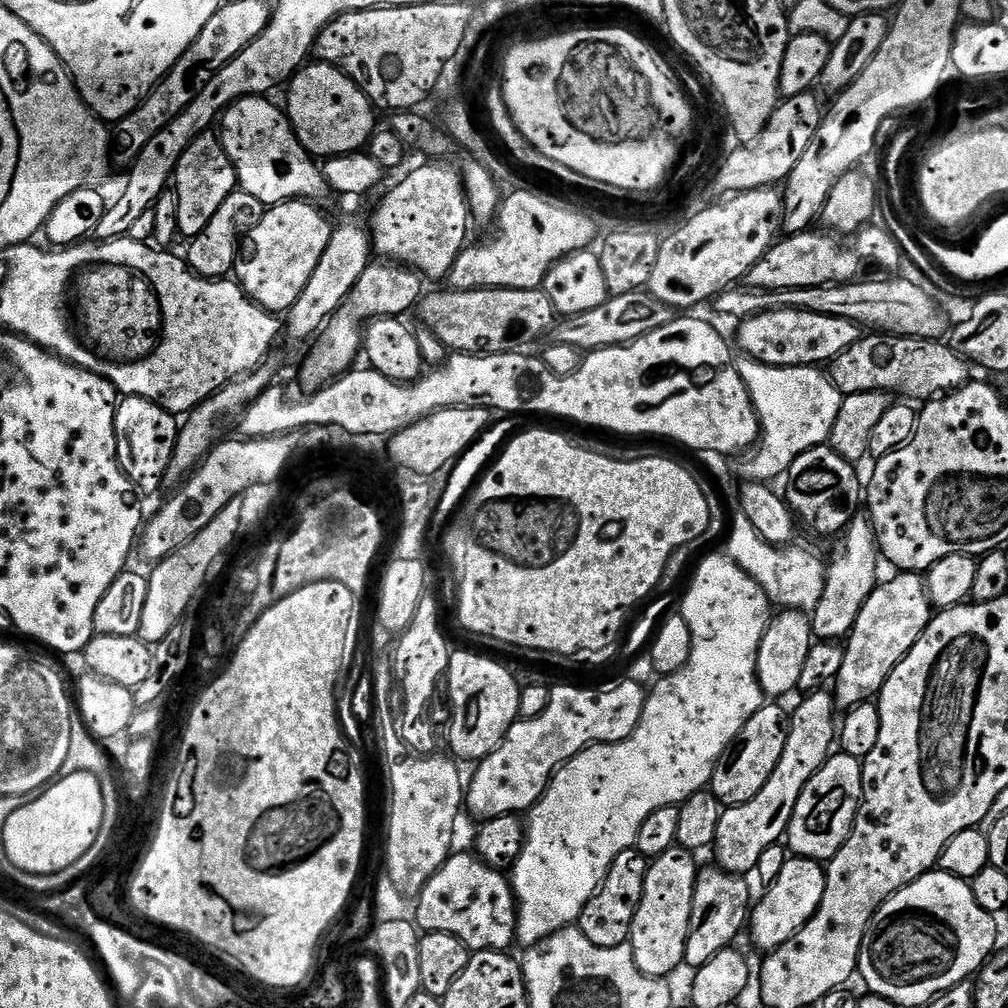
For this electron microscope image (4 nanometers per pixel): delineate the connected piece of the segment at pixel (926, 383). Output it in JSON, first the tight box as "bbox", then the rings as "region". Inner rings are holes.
{"bbox":[830,334,970,402],"region":[[[868,334],[854,342],[850,350],[842,350],[842,354],[830,361],[830,379],[841,397],[867,392],[901,392],[904,395],[901,397],[927,402],[963,388],[970,380],[969,365],[964,357],[955,347],[945,344],[934,340],[914,340],[910,336]]]}

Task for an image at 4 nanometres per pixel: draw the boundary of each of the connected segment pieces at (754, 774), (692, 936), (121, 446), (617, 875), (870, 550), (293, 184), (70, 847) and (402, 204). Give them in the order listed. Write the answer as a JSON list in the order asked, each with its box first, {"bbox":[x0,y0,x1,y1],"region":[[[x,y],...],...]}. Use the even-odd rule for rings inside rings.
[{"bbox":[710,702,790,808],"region":[[[765,702],[742,726],[738,738],[722,754],[722,758],[716,764],[712,775],[710,791],[718,798],[718,802],[725,808],[742,806],[750,802],[750,798],[758,795],[758,790],[770,782],[770,774],[774,774],[774,766],[778,766],[782,758],[782,750],[786,750],[786,738],[788,737],[788,726],[790,723],[789,709],[784,709],[780,702]]]},{"bbox":[684,866,754,970],"region":[[[719,866],[701,867],[696,874],[696,889],[690,914],[690,930],[686,938],[684,964],[695,970],[706,966],[710,958],[722,954],[722,950],[733,947],[737,942],[736,935],[745,931],[750,920],[750,909],[754,904],[754,895],[748,889],[743,875],[726,872]]]},{"bbox":[114,396,180,493],"region":[[[125,396],[116,405],[114,430],[120,469],[126,478],[130,478],[133,489],[143,493],[156,492],[160,487],[165,487],[164,475],[170,466],[170,458],[174,455],[174,446],[180,433],[177,417],[153,400]]]},{"bbox":[578,846,649,948],"region":[[[634,846],[622,850],[622,854],[614,858],[602,886],[596,891],[594,898],[586,902],[578,921],[580,932],[586,934],[586,938],[590,938],[594,946],[613,948],[631,941],[634,914],[638,914],[638,906],[642,902],[642,890],[646,890],[649,863],[649,857],[641,854]]]},{"bbox":[810,518,882,642],"region":[[[864,518],[853,520],[844,538],[844,549],[837,554],[836,561],[826,568],[822,602],[818,602],[810,614],[813,637],[820,642],[840,642],[851,633],[866,598],[870,598],[878,583],[876,563],[881,563],[882,557],[876,547],[876,532],[871,523]]]},{"bbox":[218,96,330,206],"region":[[[246,96],[231,104],[218,121],[220,144],[234,166],[239,187],[246,194],[254,194],[265,206],[286,200],[321,202],[330,196],[321,165],[296,137],[287,111],[268,100],[264,96]]]},{"bbox":[2,771,106,876],"region":[[[76,771],[61,775],[55,782],[47,785],[36,802],[15,810],[9,814],[6,830],[2,834],[2,846],[14,866],[26,870],[30,874],[49,876],[55,872],[66,870],[82,858],[86,850],[94,846],[99,830],[106,824],[104,815],[104,788],[98,782],[95,772]]]},{"bbox":[370,162,470,281],"region":[[[428,162],[425,168],[416,168],[405,180],[400,180],[385,196],[384,201],[376,208],[370,223],[372,247],[377,257],[388,262],[395,262],[403,267],[419,272],[429,281],[443,281],[448,271],[454,266],[460,253],[466,247],[464,239],[468,236],[470,215],[468,202],[465,200],[464,181],[461,173],[455,168],[443,168],[440,162]]]}]

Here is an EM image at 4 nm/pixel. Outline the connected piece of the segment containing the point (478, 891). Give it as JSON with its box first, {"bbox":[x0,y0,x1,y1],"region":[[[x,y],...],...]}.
{"bbox":[414,851,516,952],"region":[[[457,851],[448,857],[441,868],[426,882],[426,886],[415,897],[416,916],[414,923],[421,933],[437,932],[438,934],[454,934],[473,952],[503,952],[511,949],[516,940],[516,894],[512,891],[509,877],[501,869],[492,868],[479,856]]]}

